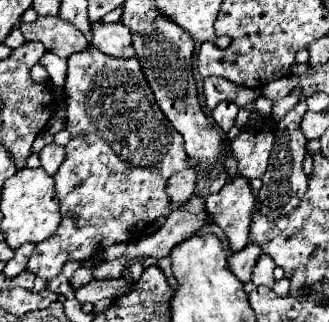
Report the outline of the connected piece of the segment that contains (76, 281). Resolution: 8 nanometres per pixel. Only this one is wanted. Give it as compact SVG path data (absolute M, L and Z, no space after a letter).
M79 267L75 273L73 273L73 277L69 279L69 283L71 283L71 287L83 287L85 283L89 283L91 281L91 269L85 269L85 267Z

